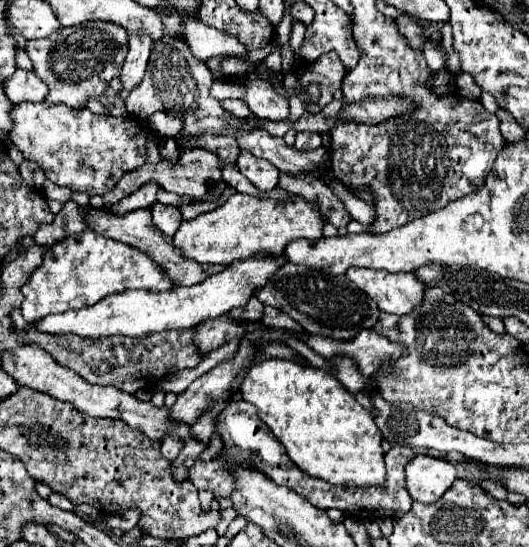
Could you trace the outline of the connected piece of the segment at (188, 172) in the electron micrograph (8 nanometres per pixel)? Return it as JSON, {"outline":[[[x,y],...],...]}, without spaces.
{"outline":[[[192,149],[192,151],[184,151],[182,163],[178,161],[178,165],[170,165],[170,163],[156,163],[156,165],[152,165],[152,163],[146,163],[142,169],[136,169],[136,171],[124,175],[124,177],[120,179],[120,183],[118,183],[110,193],[106,193],[102,199],[104,199],[104,205],[110,207],[110,205],[114,205],[116,201],[124,199],[128,193],[132,195],[134,191],[138,191],[138,189],[142,187],[142,183],[146,183],[146,181],[148,181],[148,183],[150,183],[150,181],[156,181],[156,183],[160,183],[166,191],[178,193],[178,195],[182,195],[182,197],[202,199],[202,197],[206,195],[206,191],[208,191],[214,183],[220,181],[220,175],[222,175],[222,161],[220,161],[216,155],[212,155],[212,153],[206,151],[206,149]]]}

